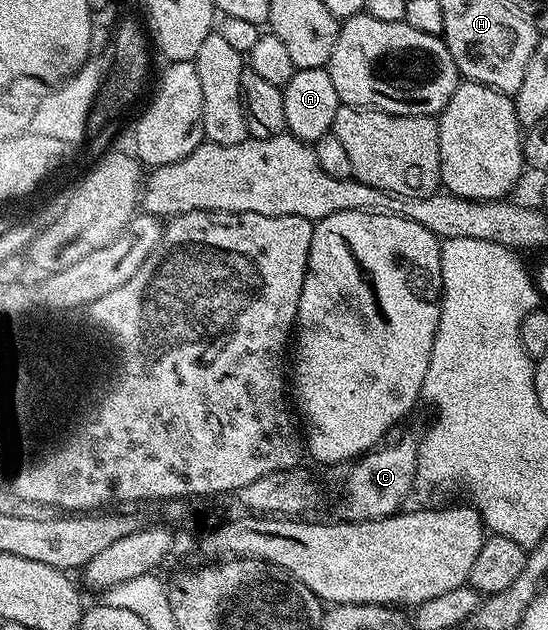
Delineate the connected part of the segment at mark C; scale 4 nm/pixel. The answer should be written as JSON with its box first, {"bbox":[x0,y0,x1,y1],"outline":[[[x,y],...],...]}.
{"bbox":[342,440,418,521],"outline":[[[398,440],[395,444],[388,444],[375,447],[353,461],[344,483],[346,493],[342,496],[343,521],[379,520],[395,515],[403,507],[401,504],[405,502],[406,495],[416,488],[418,444],[410,440]]]}

